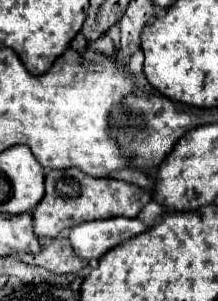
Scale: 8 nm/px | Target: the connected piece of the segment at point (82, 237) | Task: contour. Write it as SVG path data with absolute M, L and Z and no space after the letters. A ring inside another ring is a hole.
M112 217L106 221L88 221L76 227L70 227L66 237L80 259L100 259L112 247L124 243L126 239L146 231L148 227L138 219Z

